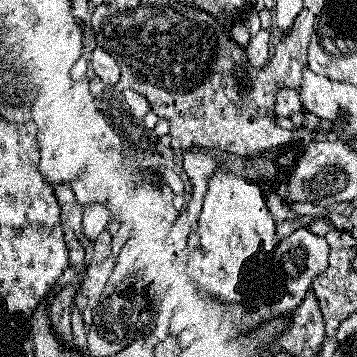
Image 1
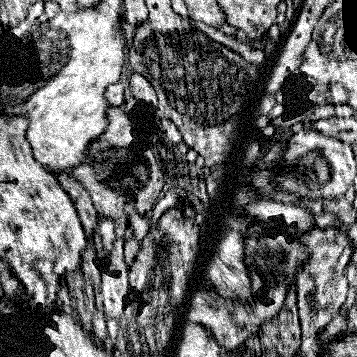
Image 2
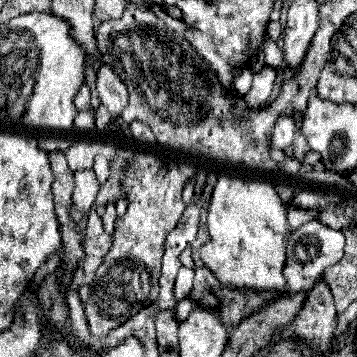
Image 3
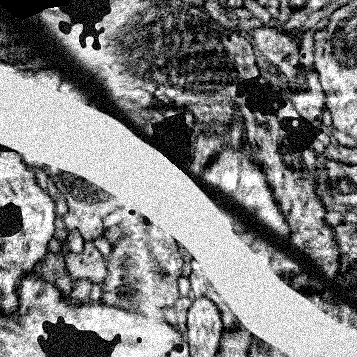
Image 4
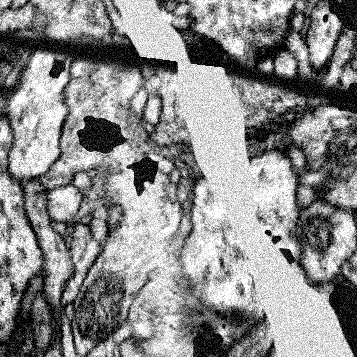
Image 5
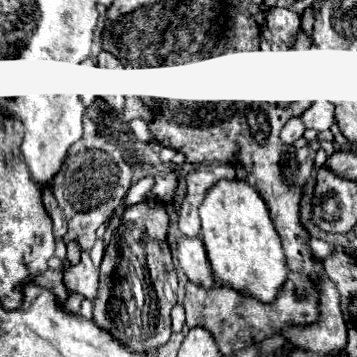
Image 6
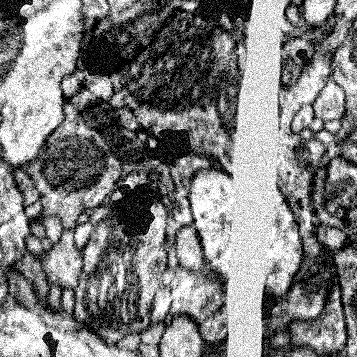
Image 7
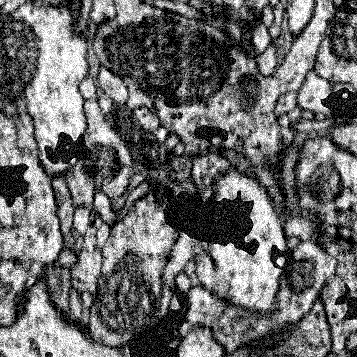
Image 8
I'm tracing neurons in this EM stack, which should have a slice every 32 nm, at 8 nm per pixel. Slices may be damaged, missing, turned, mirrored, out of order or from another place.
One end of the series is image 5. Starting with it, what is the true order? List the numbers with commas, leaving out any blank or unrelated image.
5, 3, 1, 8, 2, 7, 6, 4

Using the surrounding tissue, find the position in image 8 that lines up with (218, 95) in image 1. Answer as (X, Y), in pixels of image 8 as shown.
(227, 100)

